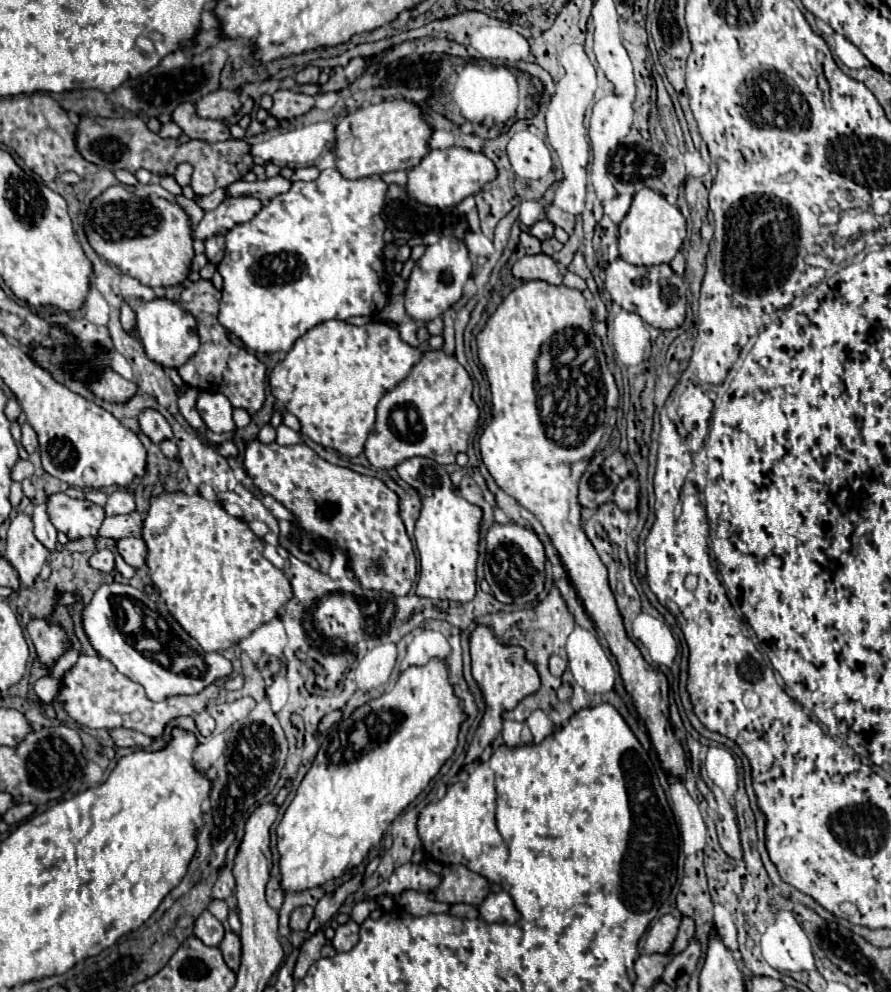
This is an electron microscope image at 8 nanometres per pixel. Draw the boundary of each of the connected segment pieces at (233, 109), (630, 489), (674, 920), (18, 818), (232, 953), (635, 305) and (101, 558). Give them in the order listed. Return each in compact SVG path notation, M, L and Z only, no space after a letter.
M218 89L214 93L208 93L196 103L196 113L204 119L218 119L226 121L232 115L236 115L240 109L240 99L236 91Z
M630 475L624 477L618 483L618 487L614 491L614 503L622 511L630 511L630 509L634 509L638 505L638 485L636 485L636 481Z
M664 915L650 929L644 943L644 953L668 953L680 927L680 917Z
M30 803L12 805L12 807L4 813L4 817L2 817L2 819L4 819L8 825L18 825L18 823L22 823L24 819L28 819L34 811L36 811L36 807L34 807L34 805L30 805Z
M226 931L224 941L220 943L220 951L224 955L226 965L236 973L240 969L240 959L242 959L242 945L240 945L240 937L232 931Z
M616 259L606 265L604 285L612 295L612 301L622 309L640 315L654 329L678 329L684 323L686 315L686 287L680 275L672 271L670 265L652 265L638 267L630 265L624 259Z
M98 549L90 557L90 567L98 569L102 573L110 573L114 569L114 553L110 549Z

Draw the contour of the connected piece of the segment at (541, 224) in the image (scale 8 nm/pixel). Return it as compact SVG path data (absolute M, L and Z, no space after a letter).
M544 219L544 221L536 221L536 223L530 227L528 233L530 233L532 237L540 239L540 241L546 241L546 239L550 239L550 237L554 235L554 225L548 223L546 219Z

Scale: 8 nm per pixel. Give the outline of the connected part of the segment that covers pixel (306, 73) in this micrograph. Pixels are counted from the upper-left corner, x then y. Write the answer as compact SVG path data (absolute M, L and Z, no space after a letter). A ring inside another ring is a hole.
M310 65L310 67L302 69L300 73L296 73L296 83L298 83L298 85L306 85L306 83L318 83L318 75L320 75L320 69Z

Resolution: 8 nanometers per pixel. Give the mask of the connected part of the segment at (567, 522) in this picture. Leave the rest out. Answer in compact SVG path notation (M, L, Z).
M544 281L522 283L488 317L484 329L476 335L476 345L478 359L484 365L486 379L492 391L492 421L478 439L482 461L494 477L496 485L508 495L512 495L530 513L534 513L536 519L542 523L546 535L550 537L564 563L564 569L568 571L570 581L578 589L578 595L582 597L584 609L592 617L596 631L602 633L602 637L608 641L608 647L618 661L624 687L632 695L632 701L648 727L652 747L658 753L662 769L672 777L684 779L686 755L666 715L668 681L658 667L644 661L638 647L626 637L614 595L608 587L608 571L580 527L578 479L592 461L592 455L596 451L602 451L608 443L616 423L616 407L620 399L616 381L606 365L602 341L592 329L592 313L586 305L586 299L580 291L570 289L566 285L552 287Z

